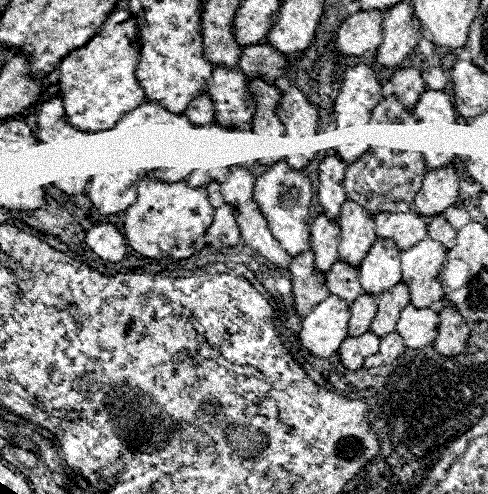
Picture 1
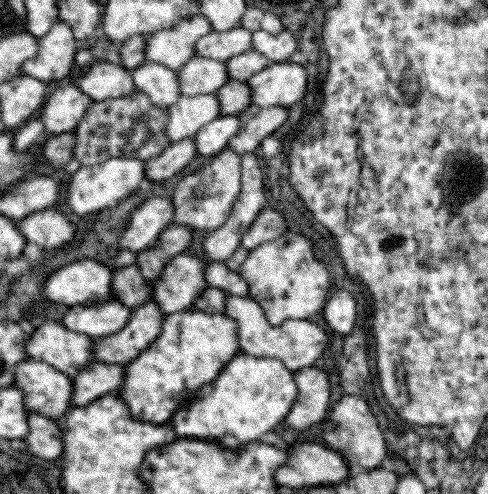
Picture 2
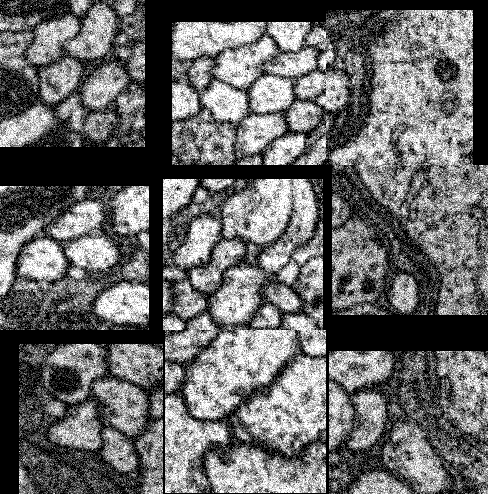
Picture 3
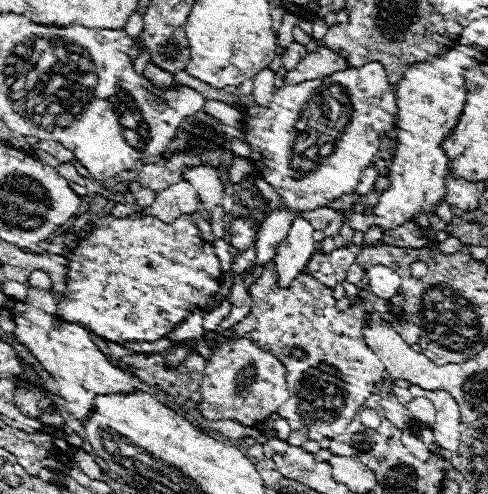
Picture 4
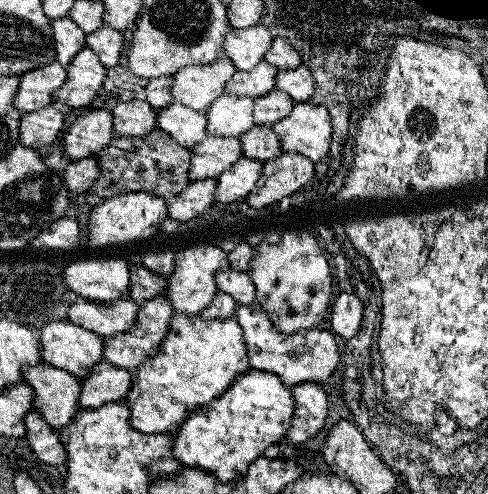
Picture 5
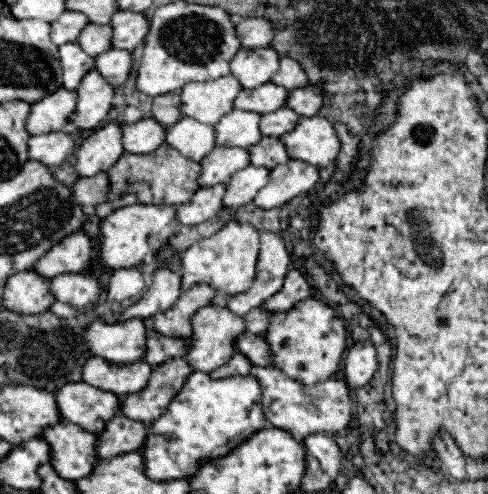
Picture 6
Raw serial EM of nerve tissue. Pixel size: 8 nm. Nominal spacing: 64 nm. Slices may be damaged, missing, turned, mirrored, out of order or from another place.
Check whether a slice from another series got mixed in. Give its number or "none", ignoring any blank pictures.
4

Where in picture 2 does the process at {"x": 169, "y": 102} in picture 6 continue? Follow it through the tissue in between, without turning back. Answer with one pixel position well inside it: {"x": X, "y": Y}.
{"x": 133, "y": 52}

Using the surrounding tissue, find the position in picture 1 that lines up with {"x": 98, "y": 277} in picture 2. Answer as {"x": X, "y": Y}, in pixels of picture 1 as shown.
{"x": 282, "y": 46}

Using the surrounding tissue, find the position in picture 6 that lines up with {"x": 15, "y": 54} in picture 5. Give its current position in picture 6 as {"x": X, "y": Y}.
{"x": 18, "y": 79}

